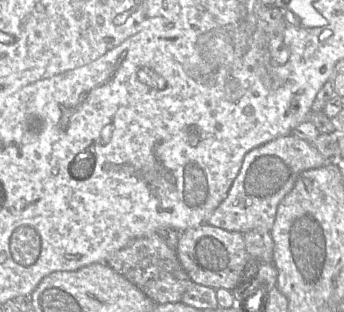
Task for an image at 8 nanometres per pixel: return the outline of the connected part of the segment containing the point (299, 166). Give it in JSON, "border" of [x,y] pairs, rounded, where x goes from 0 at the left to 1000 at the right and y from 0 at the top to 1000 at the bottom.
{"border":[[[849,429],[808,439],[727,481],[709,500],[654,638],[613,686],[602,718],[701,747],[727,737],[788,744],[808,657],[846,615],[869,561],[953,519],[907,462]]]}

